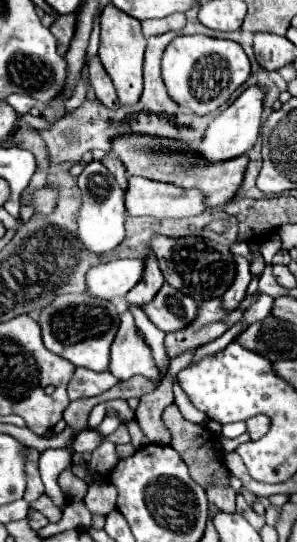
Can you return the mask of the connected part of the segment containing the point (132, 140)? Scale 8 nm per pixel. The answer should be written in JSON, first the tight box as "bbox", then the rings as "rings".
{"bbox":[112,134,248,208],"rings":[[[124,134],[124,138],[116,138],[116,142],[112,142],[112,152],[122,160],[128,174],[146,176],[158,182],[170,182],[174,186],[184,186],[186,190],[188,188],[204,190],[204,194],[208,194],[208,208],[226,204],[234,196],[248,164],[248,156],[244,154],[228,162],[216,162],[216,166],[196,166],[196,158],[192,158],[192,150],[172,150],[172,148],[162,148],[160,144],[146,146],[146,142],[148,142],[146,136]]]}

